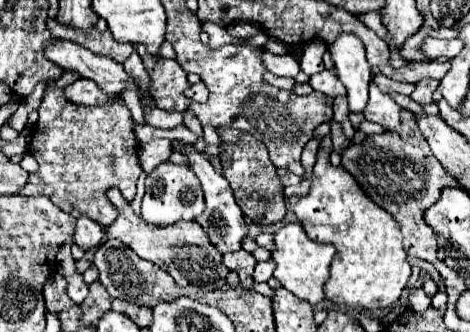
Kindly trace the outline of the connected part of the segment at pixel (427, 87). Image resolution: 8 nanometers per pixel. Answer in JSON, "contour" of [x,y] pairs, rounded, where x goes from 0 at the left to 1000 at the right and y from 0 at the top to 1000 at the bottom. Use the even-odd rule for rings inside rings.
{"contour":[[[896,238],[887,256],[883,256],[883,274],[874,280],[874,298],[887,304],[887,310],[917,310],[917,286],[921,274],[930,268],[934,244],[926,238]]]}

